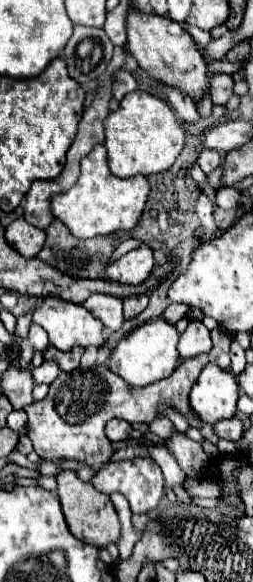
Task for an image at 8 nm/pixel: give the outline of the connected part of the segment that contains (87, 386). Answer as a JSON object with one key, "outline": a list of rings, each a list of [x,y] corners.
{"outline":[[[223,328],[211,330],[213,338],[213,348],[209,354],[199,354],[195,358],[183,360],[177,370],[159,382],[153,382],[151,386],[135,388],[133,396],[133,386],[123,382],[119,374],[111,372],[107,364],[97,364],[91,368],[77,368],[73,372],[61,372],[49,386],[49,394],[33,402],[31,406],[25,408],[29,416],[29,426],[31,432],[29,436],[33,438],[33,448],[39,454],[41,460],[79,460],[85,466],[91,466],[95,472],[105,466],[115,448],[111,440],[107,440],[105,434],[105,424],[111,418],[121,418],[127,420],[129,424],[149,424],[159,416],[159,406],[169,404],[177,408],[187,420],[191,428],[201,428],[199,418],[189,410],[189,390],[195,384],[199,372],[207,364],[215,364],[223,370],[229,370],[229,344],[231,336]]]}

